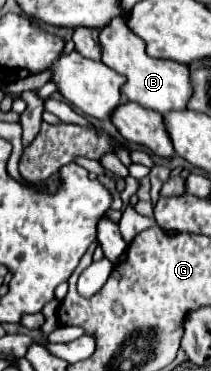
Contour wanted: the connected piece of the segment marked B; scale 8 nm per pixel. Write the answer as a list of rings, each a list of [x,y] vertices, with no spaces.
[[[115,18],[107,28],[101,30],[99,42],[103,48],[103,62],[113,68],[119,74],[125,74],[127,84],[123,86],[123,94],[127,100],[137,102],[145,108],[157,110],[161,114],[173,112],[173,110],[187,110],[187,104],[193,96],[193,84],[191,84],[191,72],[185,64],[175,64],[173,60],[155,60],[147,56],[147,48],[139,36],[135,36],[123,18]]]

